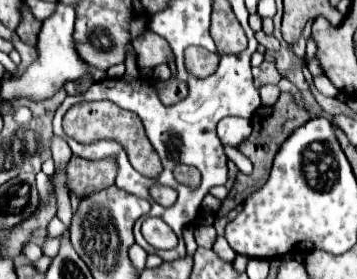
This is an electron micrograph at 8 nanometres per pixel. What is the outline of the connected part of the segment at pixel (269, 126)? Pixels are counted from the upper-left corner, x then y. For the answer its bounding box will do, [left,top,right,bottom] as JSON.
[217,93,309,217]

